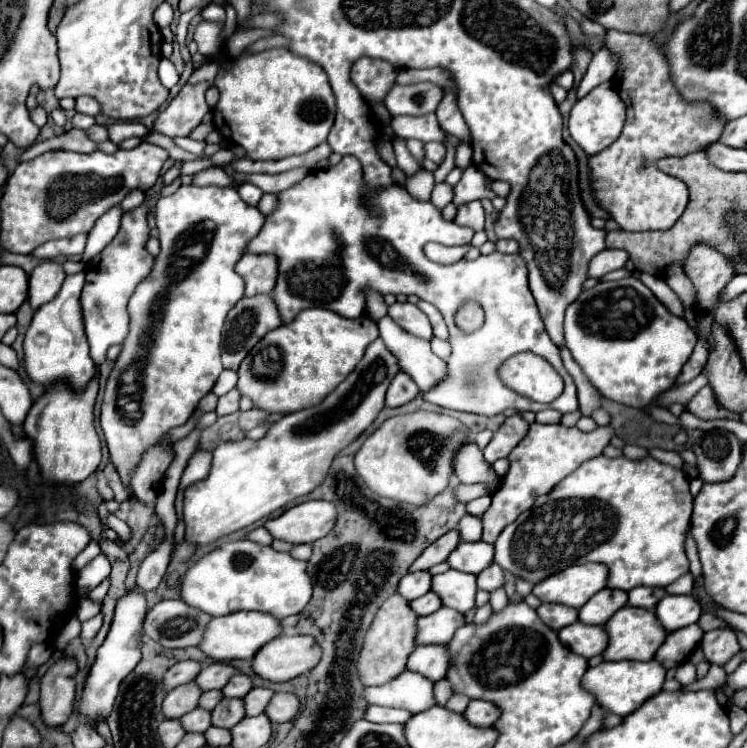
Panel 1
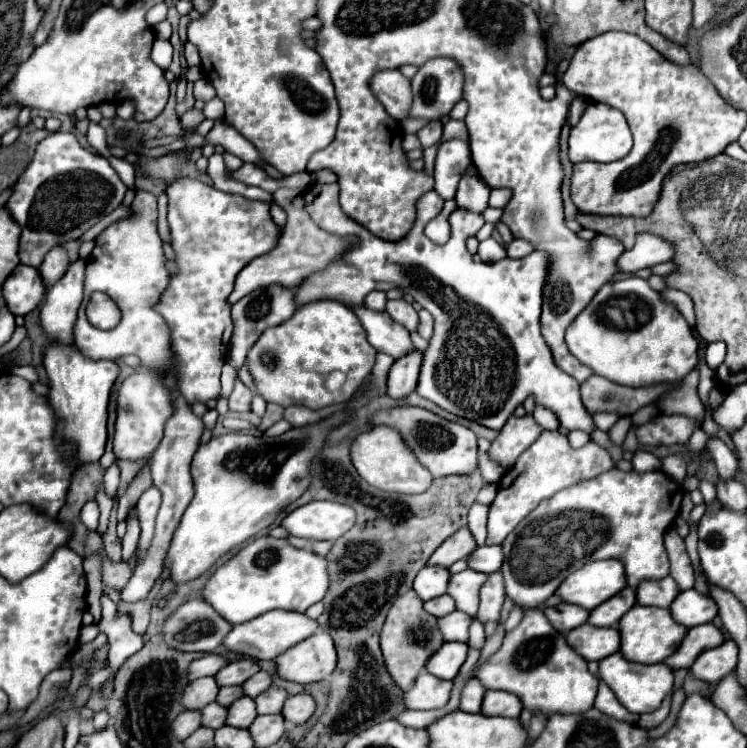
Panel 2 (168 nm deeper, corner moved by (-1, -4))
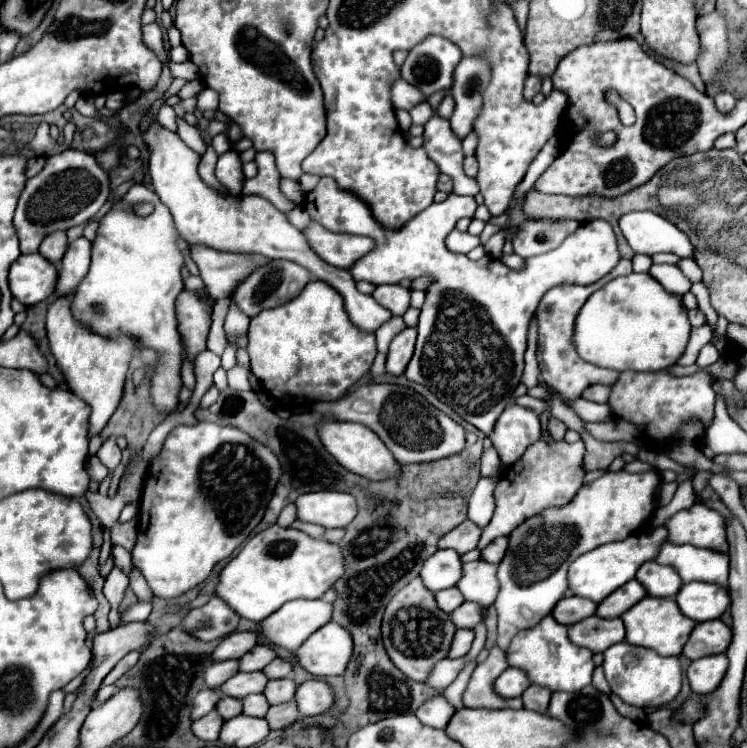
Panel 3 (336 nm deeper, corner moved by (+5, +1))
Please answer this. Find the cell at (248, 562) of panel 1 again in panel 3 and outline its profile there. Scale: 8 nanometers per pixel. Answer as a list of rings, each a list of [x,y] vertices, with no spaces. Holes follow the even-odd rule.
[[[278,524],[258,532],[254,538],[248,540],[248,544],[240,550],[236,558],[232,558],[226,568],[220,572],[220,582],[216,586],[216,594],[226,600],[242,618],[260,622],[262,618],[276,612],[282,604],[294,598],[320,598],[328,588],[334,586],[338,576],[344,572],[344,560],[342,550],[338,544],[332,544],[322,538],[310,538],[302,530],[296,528],[282,528]]]

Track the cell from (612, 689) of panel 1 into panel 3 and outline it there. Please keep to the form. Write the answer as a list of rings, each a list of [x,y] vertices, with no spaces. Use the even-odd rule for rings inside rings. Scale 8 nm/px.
[[[628,642],[614,644],[606,650],[602,668],[606,672],[606,680],[612,692],[618,694],[626,704],[632,704],[638,708],[646,708],[646,706],[658,708],[662,704],[668,704],[678,696],[682,688],[682,668],[680,668],[678,658],[674,656],[664,658],[664,656],[658,656],[650,648],[632,646]]]

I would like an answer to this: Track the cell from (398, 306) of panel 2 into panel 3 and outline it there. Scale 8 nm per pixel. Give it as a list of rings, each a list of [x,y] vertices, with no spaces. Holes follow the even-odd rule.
[[[398,284],[376,286],[372,296],[378,304],[388,308],[394,316],[402,316],[410,306],[410,290],[404,286],[398,286]]]

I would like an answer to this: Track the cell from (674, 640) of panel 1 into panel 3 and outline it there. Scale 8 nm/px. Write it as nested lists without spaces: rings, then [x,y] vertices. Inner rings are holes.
[[[708,620],[696,624],[690,640],[684,646],[684,656],[698,660],[700,656],[722,654],[730,644],[730,628],[722,620]]]

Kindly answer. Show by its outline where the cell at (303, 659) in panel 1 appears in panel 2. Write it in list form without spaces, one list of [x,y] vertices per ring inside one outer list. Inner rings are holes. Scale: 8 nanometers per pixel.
[[[324,631],[314,633],[300,645],[276,657],[276,673],[294,683],[314,683],[328,677],[336,667],[336,649],[332,637]]]

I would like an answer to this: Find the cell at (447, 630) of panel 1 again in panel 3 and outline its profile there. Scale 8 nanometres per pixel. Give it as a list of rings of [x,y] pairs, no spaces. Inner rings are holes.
[[[464,602],[462,608],[456,608],[450,618],[454,620],[456,628],[474,628],[478,622],[486,618],[486,608],[474,602]]]

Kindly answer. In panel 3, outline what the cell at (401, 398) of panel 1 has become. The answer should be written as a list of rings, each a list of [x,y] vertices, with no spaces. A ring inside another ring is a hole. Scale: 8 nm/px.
[[[404,328],[398,336],[394,336],[390,350],[388,350],[388,360],[386,360],[386,370],[394,376],[404,374],[412,354],[414,354],[414,342],[416,342],[416,328]]]

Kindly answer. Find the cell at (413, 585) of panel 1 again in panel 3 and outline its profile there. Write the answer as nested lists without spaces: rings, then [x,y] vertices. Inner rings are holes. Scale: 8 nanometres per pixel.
[[[438,550],[426,560],[420,576],[426,588],[432,592],[456,586],[458,580],[462,578],[460,554],[454,550]]]

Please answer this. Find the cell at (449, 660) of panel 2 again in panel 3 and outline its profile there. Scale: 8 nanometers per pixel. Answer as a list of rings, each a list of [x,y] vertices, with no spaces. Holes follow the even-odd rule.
[[[458,630],[450,648],[450,658],[464,656],[470,650],[472,640],[474,640],[474,630]]]

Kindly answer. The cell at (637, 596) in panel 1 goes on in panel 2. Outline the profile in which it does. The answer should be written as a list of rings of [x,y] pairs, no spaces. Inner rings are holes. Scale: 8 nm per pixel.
[[[664,577],[660,581],[642,581],[636,589],[636,599],[640,605],[650,607],[668,607],[678,595],[678,585],[672,577]]]

